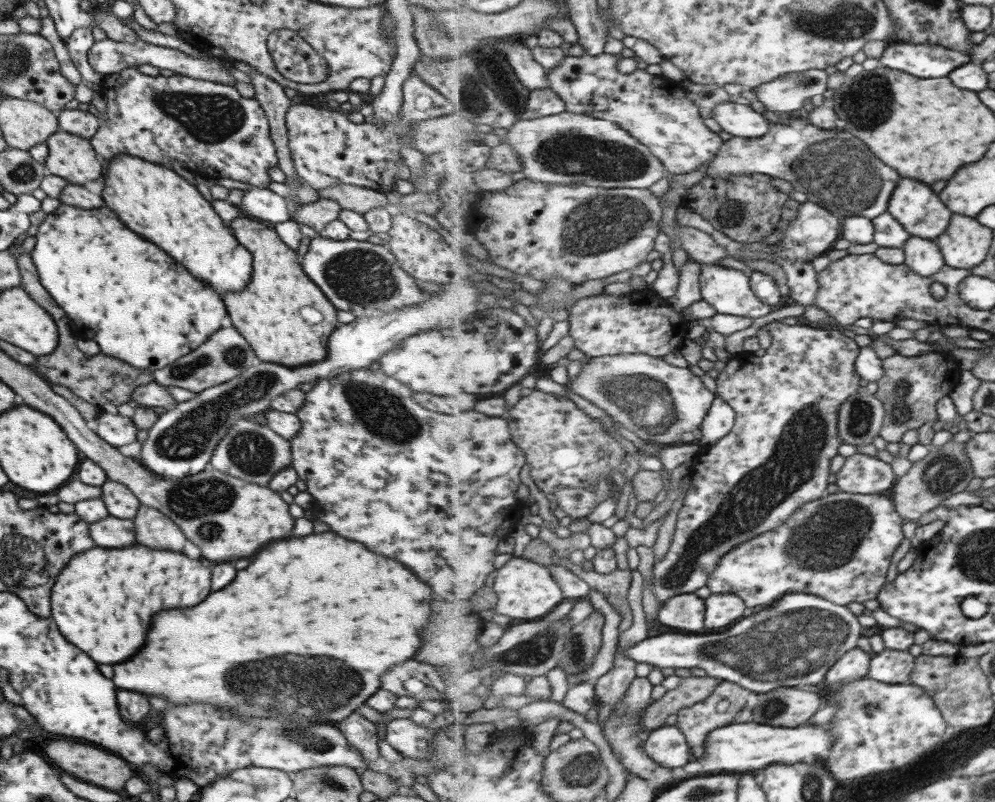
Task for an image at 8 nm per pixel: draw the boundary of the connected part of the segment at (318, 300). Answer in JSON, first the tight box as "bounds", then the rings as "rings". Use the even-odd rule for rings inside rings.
{"bounds":[222,218,336,366],"rings":[[[235,218],[229,229],[253,258],[249,284],[241,292],[227,292],[222,297],[232,327],[249,342],[255,356],[263,362],[281,366],[305,366],[323,360],[327,354],[327,336],[335,328],[336,308],[302,272],[294,251],[271,228],[258,220]],[[303,306],[311,306],[321,312],[323,320],[317,324],[307,324],[299,312]]]}

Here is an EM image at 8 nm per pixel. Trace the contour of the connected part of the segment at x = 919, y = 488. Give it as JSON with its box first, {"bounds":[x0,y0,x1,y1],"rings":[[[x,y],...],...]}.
{"bounds":[893,439,975,522],"rings":[[[950,439],[939,451],[933,449],[931,456],[912,463],[908,472],[897,480],[893,486],[893,500],[903,518],[916,522],[917,518],[941,505],[943,500],[951,498],[953,494],[967,491],[967,486],[975,474],[965,447],[966,443]]]}

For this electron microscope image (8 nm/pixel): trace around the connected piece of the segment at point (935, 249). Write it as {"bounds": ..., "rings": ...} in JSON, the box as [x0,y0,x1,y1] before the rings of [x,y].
{"bounds":[905,236,947,278],"rings":[[[912,236],[905,244],[906,263],[915,273],[929,278],[933,274],[939,274],[943,266],[947,266],[943,252],[938,243]]]}

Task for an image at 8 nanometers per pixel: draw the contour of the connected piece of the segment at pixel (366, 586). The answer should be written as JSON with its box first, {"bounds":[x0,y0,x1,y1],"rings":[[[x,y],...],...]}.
{"bounds":[113,532,431,728],"rings":[[[333,532],[279,540],[275,544],[269,544],[265,550],[261,550],[247,568],[239,570],[229,586],[221,588],[219,592],[211,592],[205,600],[201,600],[201,604],[195,604],[193,608],[175,608],[175,610],[157,612],[157,616],[153,616],[149,624],[149,632],[145,636],[145,644],[141,652],[137,652],[137,656],[133,656],[131,660],[113,666],[113,684],[121,690],[141,692],[149,696],[163,696],[171,704],[203,703],[213,707],[226,707],[241,722],[247,721],[249,717],[261,719],[277,715],[285,717],[285,720],[290,718],[297,725],[303,724],[305,728],[307,722],[335,724],[364,705],[367,698],[376,692],[379,676],[387,668],[415,654],[415,650],[421,644],[417,632],[425,624],[429,600],[431,600],[429,588],[421,580],[417,580],[407,568],[403,568],[399,562],[377,556],[367,548],[363,548],[361,544],[349,542]]]}

